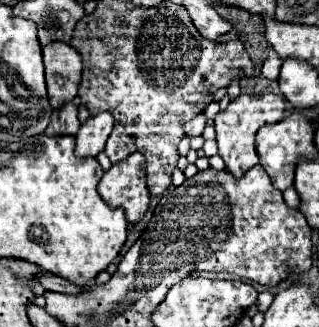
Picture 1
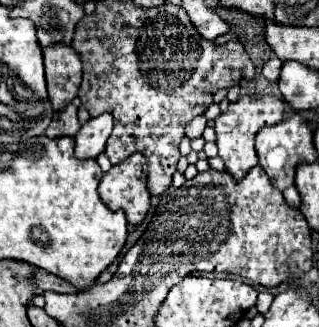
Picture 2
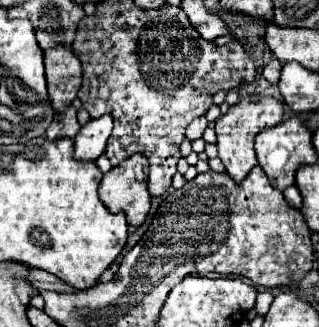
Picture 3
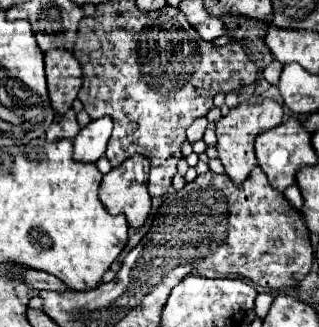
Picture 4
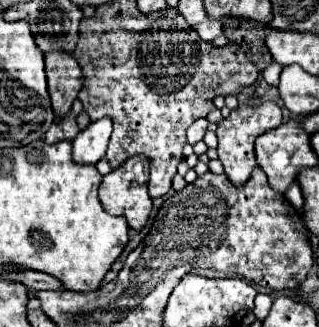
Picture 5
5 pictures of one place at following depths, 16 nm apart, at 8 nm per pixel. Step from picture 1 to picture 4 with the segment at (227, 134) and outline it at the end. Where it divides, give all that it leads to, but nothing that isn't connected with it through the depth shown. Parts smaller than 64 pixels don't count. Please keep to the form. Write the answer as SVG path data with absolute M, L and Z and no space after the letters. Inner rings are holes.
M264 98L258 104L250 104L248 100L240 102L238 106L230 108L226 116L216 122L216 136L218 136L218 158L222 160L226 174L234 180L234 184L242 184L252 168L256 166L256 152L254 152L254 138L264 132L266 128L274 128L282 122L282 106L272 100Z

